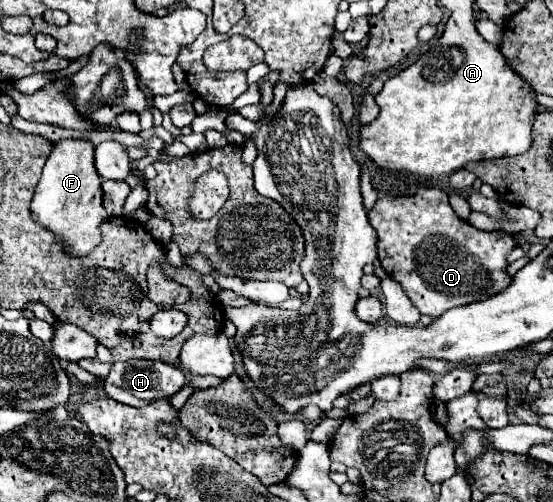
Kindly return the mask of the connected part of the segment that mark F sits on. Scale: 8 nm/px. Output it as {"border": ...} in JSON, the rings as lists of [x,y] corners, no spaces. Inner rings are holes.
{"border":[[[58,141],[50,153],[40,183],[32,197],[32,219],[40,227],[48,229],[58,243],[64,245],[64,253],[70,257],[86,257],[100,245],[100,225],[108,219],[102,207],[102,179],[94,167],[94,147],[88,141]]]}

